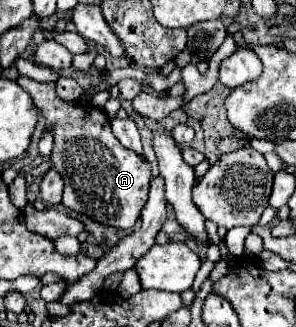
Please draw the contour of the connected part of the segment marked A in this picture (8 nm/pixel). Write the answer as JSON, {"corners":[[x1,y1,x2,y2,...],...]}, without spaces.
{"corners":[[18,76,16,82,32,96,36,108,42,112,42,116,46,118,46,126,44,132,52,132,54,136,54,150,50,154,50,162,52,162,52,170,60,172,62,180,64,180,64,198,62,204,70,210,88,214,90,218,94,218,100,224,108,224,108,226,116,226,122,230,130,230,134,226,134,222,140,216,140,210,144,208,146,200,148,200,148,188,150,188,150,166,146,160,142,160,136,152,124,148,116,136,110,130,110,120,106,116,106,112,102,112,100,108,92,106,90,102,68,102,62,100,56,94,56,84,54,82,46,82,40,84,32,78,26,76]]}

